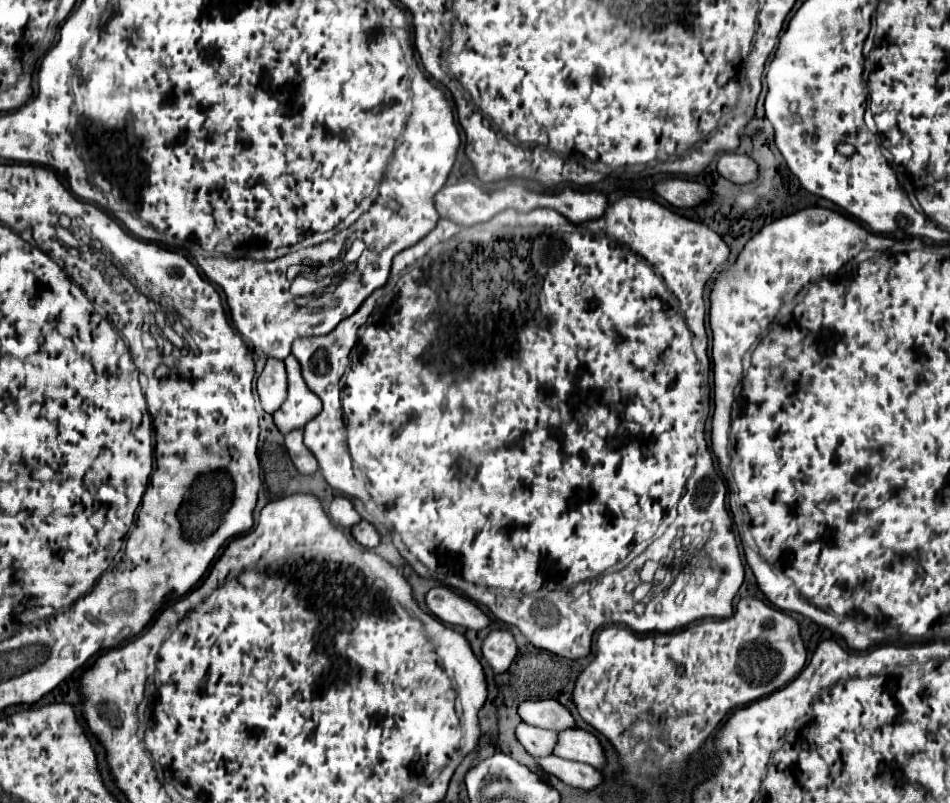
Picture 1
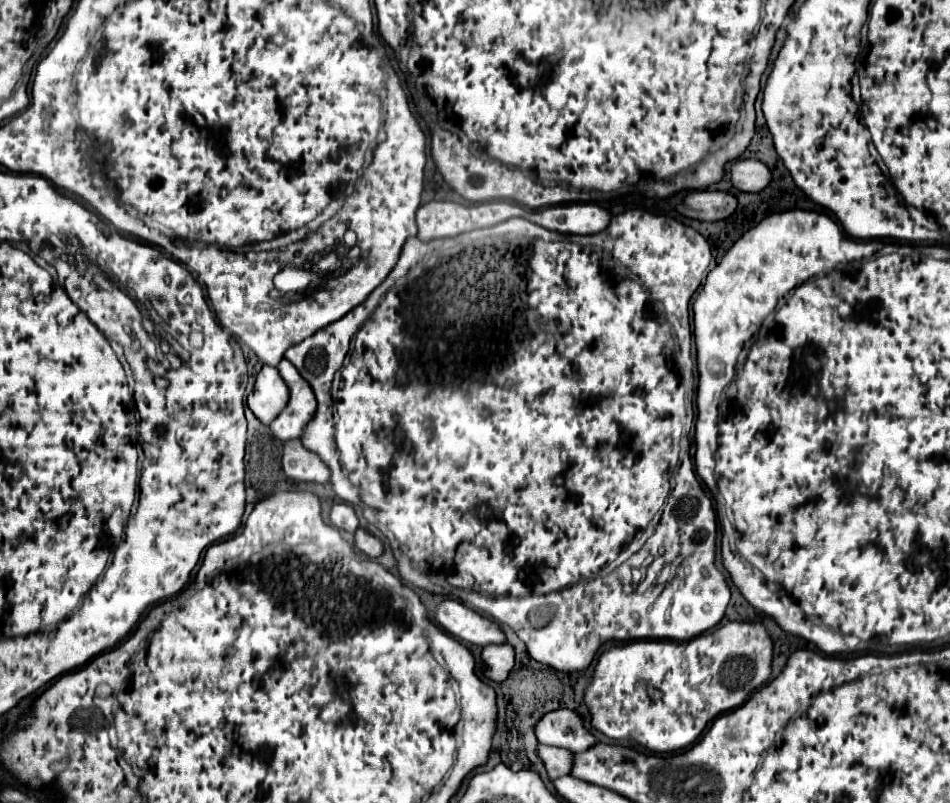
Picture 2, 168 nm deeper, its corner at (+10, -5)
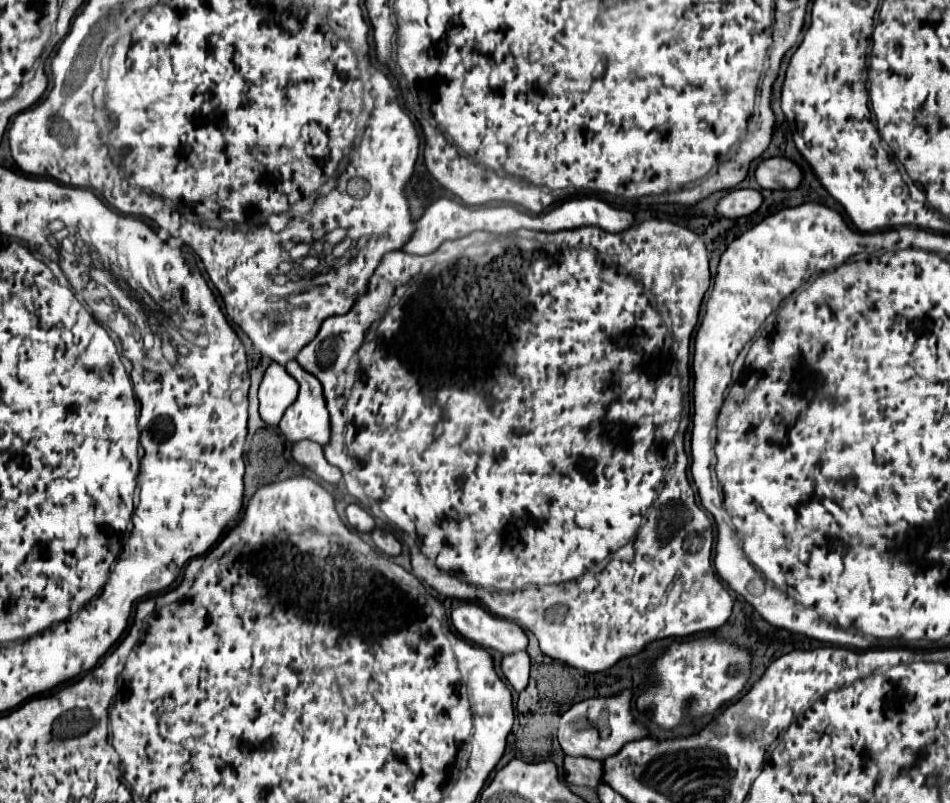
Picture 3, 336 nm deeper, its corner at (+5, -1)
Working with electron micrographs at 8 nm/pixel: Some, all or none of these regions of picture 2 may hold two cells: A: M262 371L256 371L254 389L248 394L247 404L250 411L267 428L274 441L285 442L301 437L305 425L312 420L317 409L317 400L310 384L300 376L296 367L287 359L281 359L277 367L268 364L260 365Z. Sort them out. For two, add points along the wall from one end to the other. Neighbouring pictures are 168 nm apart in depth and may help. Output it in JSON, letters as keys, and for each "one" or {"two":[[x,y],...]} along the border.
{"A":{"two":[[277,367],[277,371],[287,386],[288,397],[285,405],[267,427]]}}

